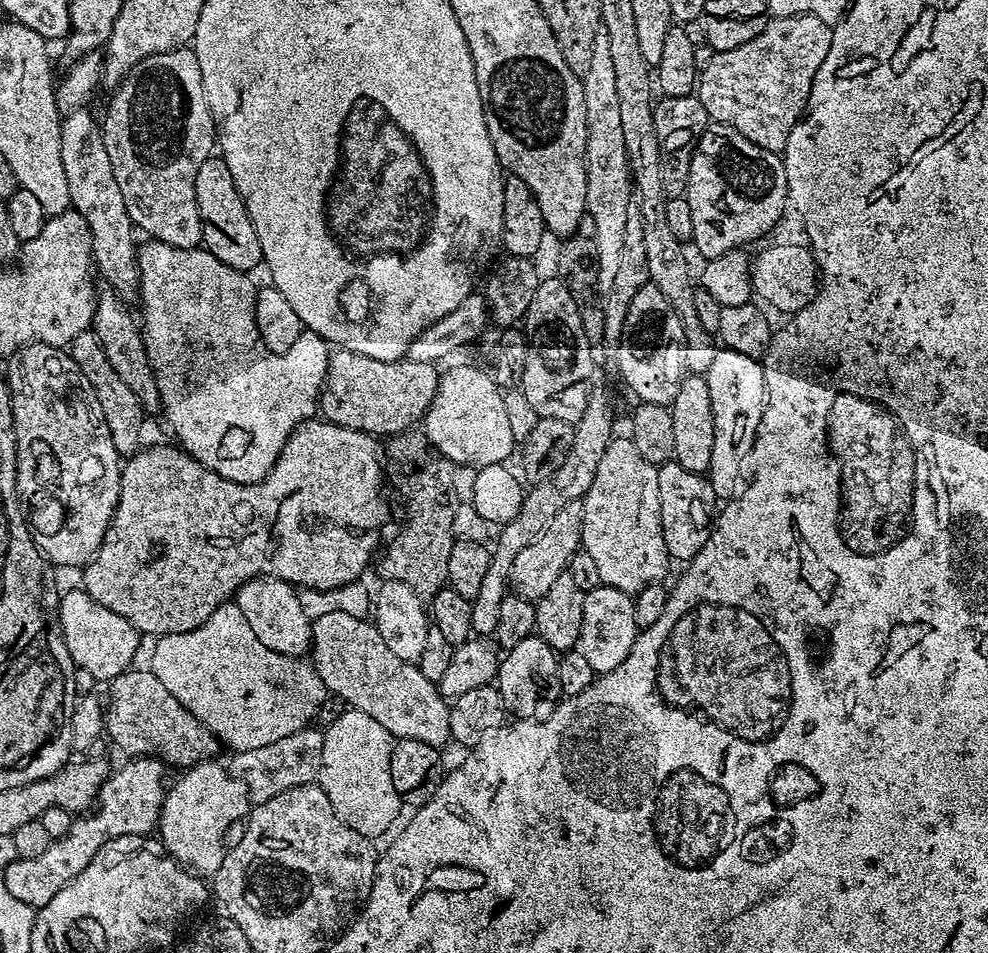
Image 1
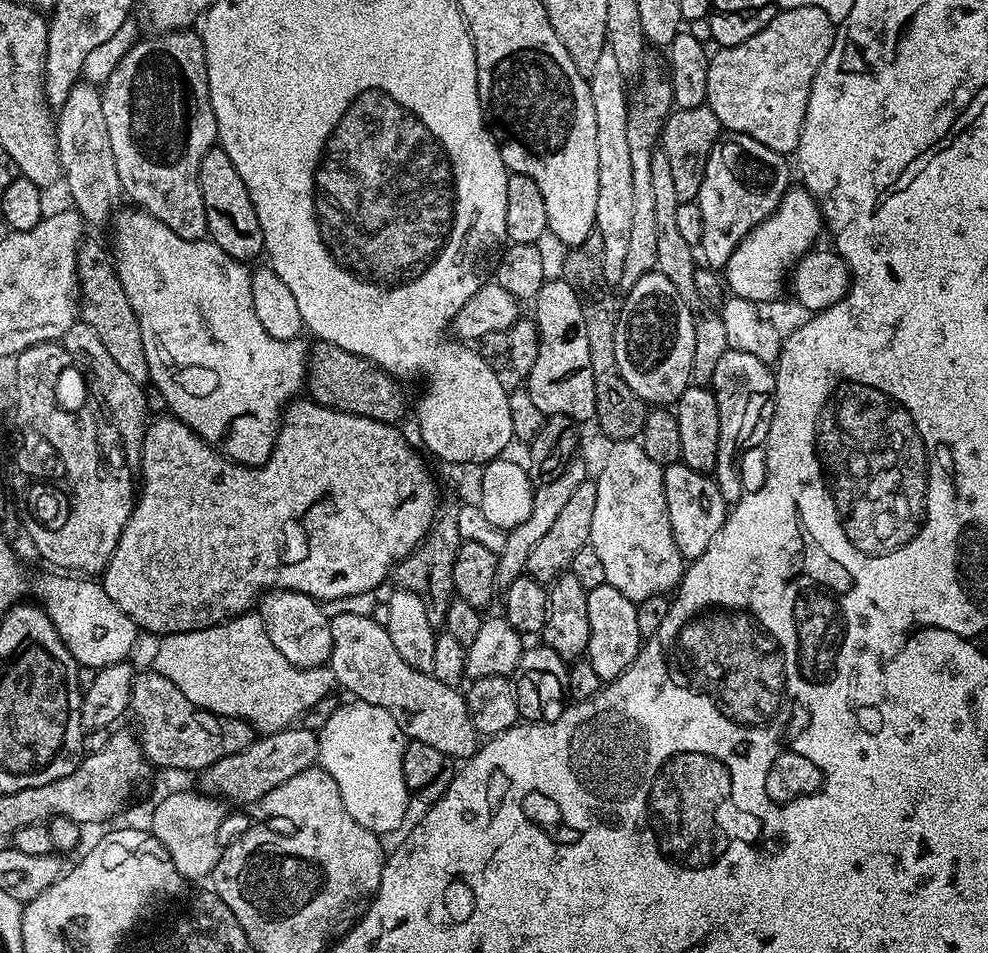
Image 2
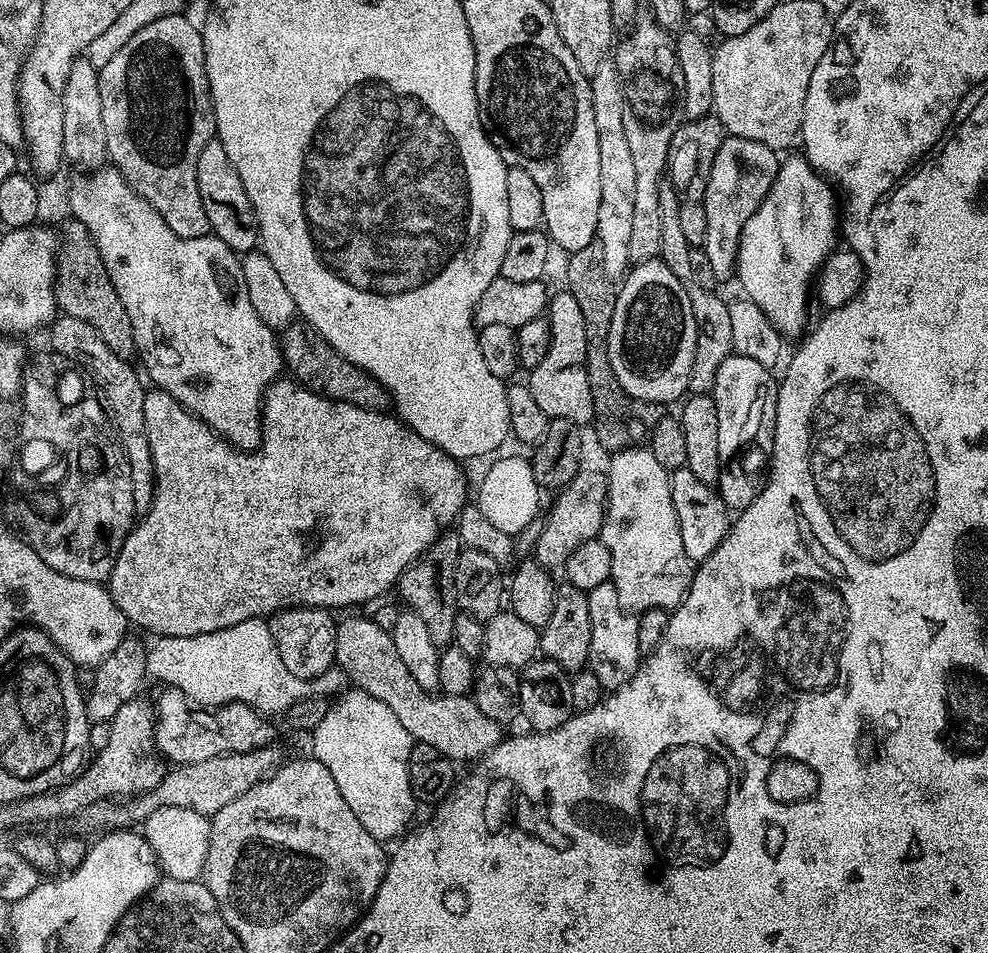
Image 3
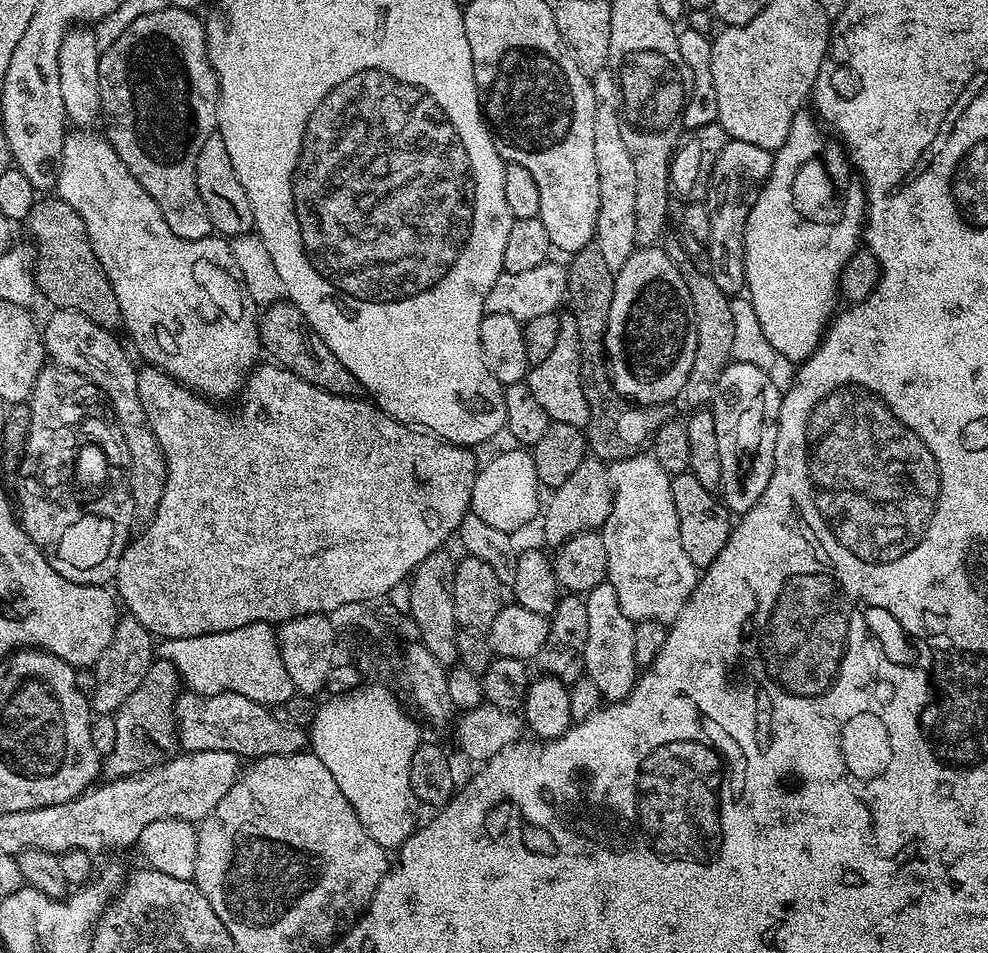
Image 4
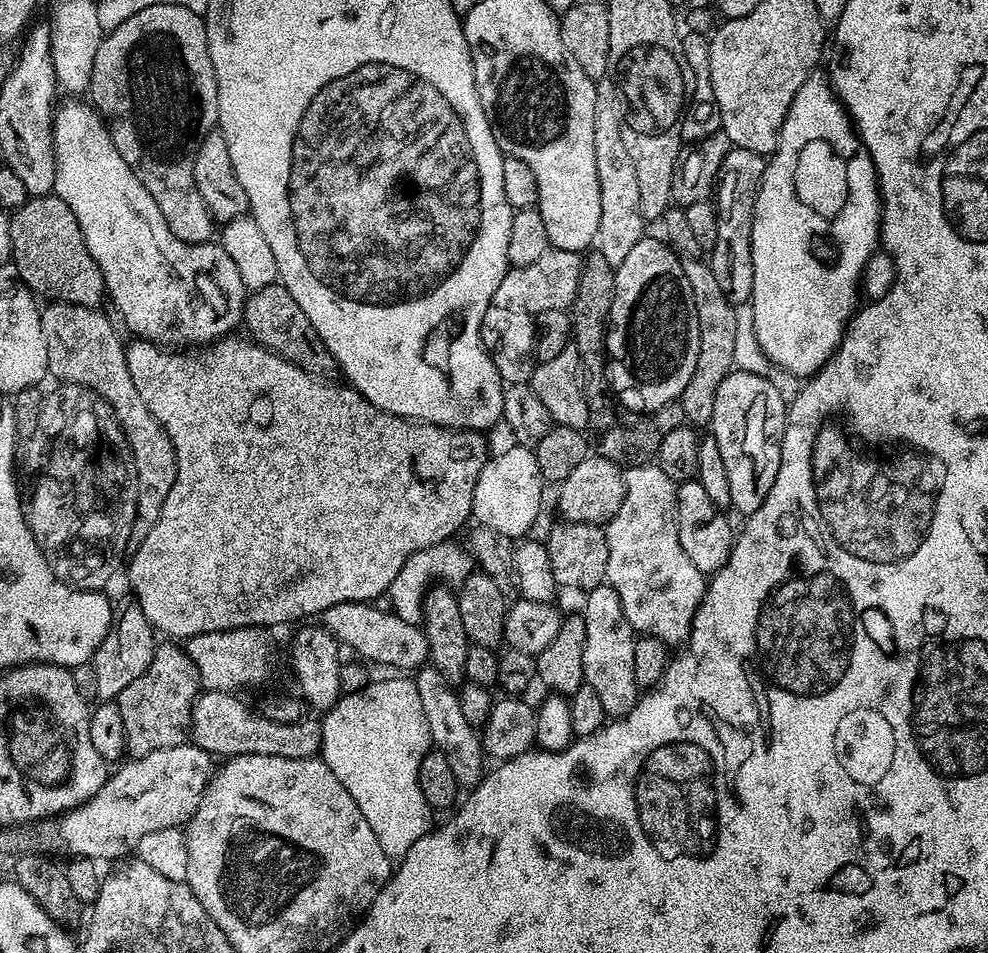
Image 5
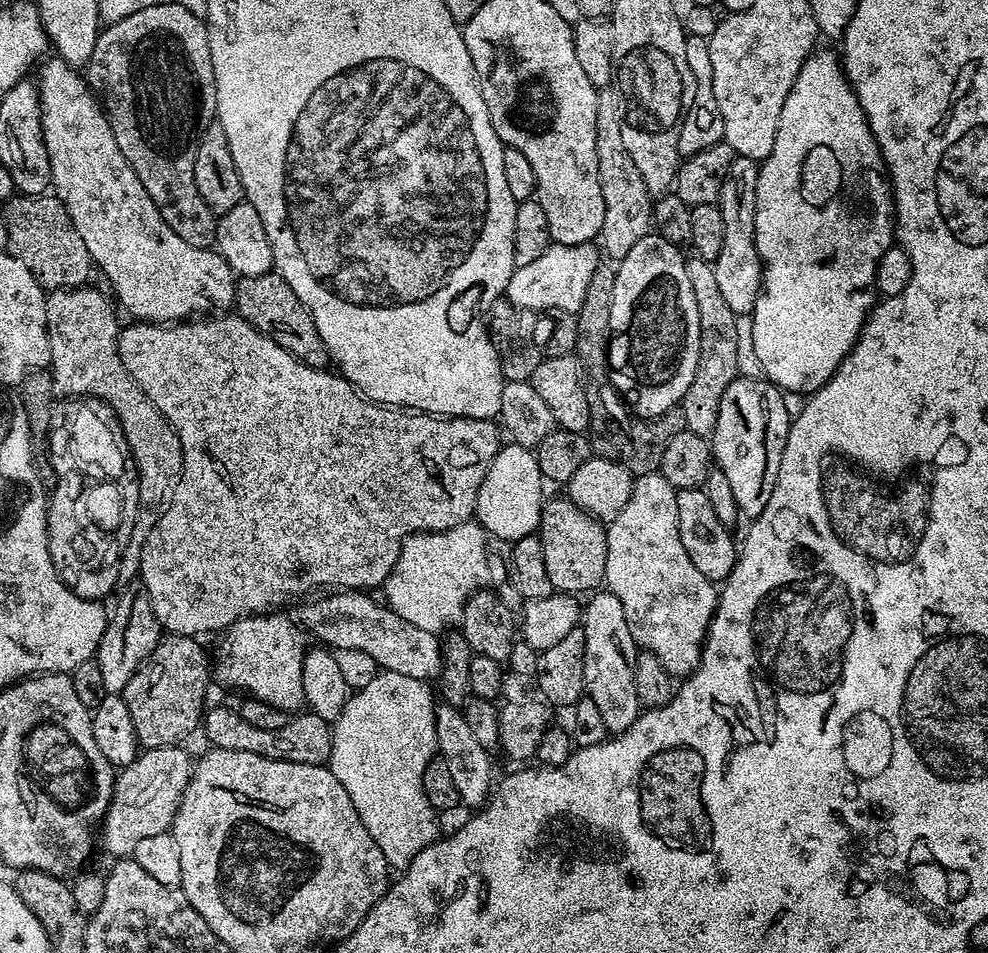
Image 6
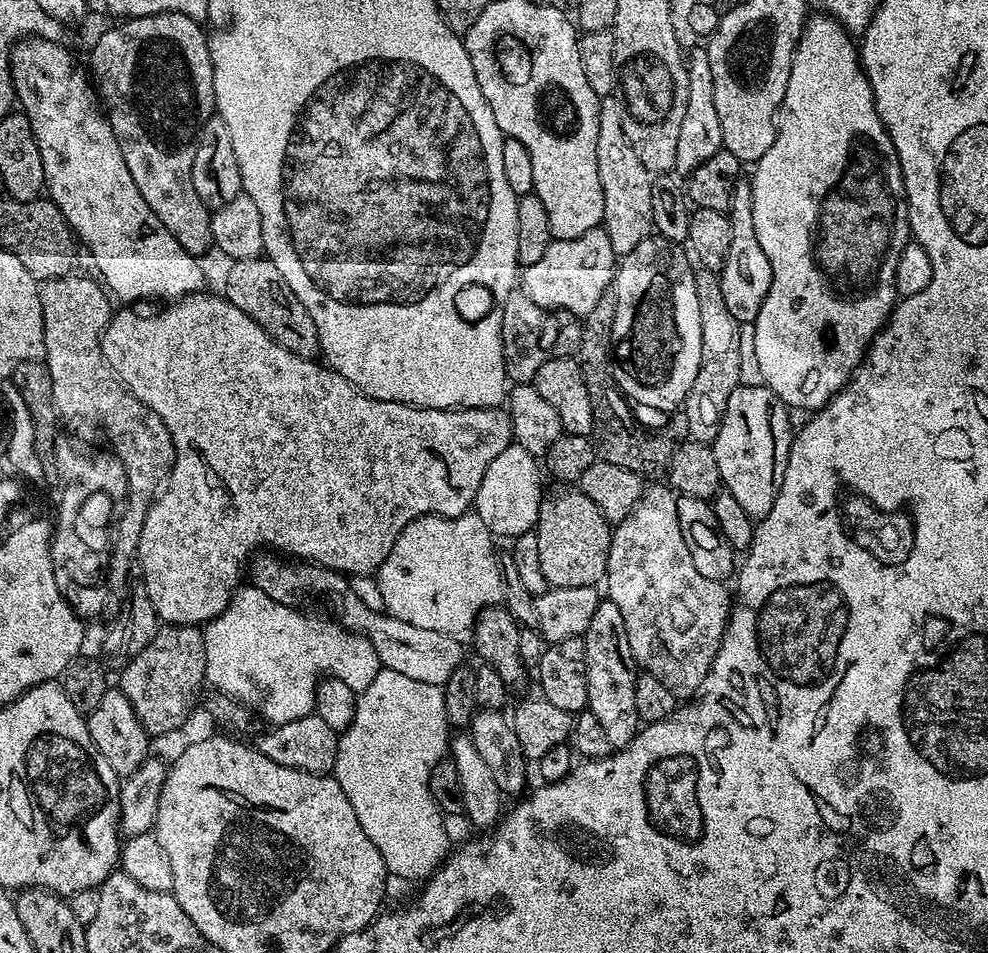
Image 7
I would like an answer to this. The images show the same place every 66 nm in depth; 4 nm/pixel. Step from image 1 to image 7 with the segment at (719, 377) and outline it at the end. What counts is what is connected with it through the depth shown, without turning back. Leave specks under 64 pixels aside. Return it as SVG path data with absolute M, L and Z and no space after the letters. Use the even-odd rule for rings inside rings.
M741 384L730 394L726 414L722 414L722 426L718 426L718 434L711 443L723 487L738 498L742 510L753 518L770 514L774 498L778 498L794 435L788 415L786 405L763 384Z

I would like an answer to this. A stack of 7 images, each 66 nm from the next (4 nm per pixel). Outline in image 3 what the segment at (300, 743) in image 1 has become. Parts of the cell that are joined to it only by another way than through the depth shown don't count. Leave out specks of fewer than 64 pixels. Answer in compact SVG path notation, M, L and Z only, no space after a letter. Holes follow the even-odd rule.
M276 746L259 748L253 752L231 752L218 758L206 758L206 762L194 762L193 764L181 764L173 767L164 777L164 781L153 792L141 794L131 801L129 808L112 808L116 806L104 806L99 809L100 820L112 830L121 826L128 826L131 820L143 821L154 809L163 806L182 806L192 808L198 814L209 818L215 816L222 806L230 806L234 798L246 794L258 782L272 775L281 763L282 757Z

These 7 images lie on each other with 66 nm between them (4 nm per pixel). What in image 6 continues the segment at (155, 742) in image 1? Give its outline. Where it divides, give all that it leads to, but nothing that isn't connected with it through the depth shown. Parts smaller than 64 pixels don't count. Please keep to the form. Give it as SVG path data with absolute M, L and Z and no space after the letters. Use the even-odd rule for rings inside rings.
M209 707L202 717L202 732L208 735L208 744L222 750L242 750L250 754L262 754L282 762L327 765L332 758L332 724L307 710L293 715L285 724L263 728L246 722L235 707Z

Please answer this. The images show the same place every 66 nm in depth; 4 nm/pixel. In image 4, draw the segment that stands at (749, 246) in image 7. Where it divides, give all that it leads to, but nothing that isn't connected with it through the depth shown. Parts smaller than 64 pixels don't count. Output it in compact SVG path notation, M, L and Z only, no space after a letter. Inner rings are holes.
M729 139L728 144L722 146L722 154L718 154L718 158L714 162L712 183L706 197L708 213L710 214L710 238L706 242L706 248L708 248L708 264L706 263L706 268L712 277L714 286L718 286L718 290L725 292L729 298L739 297L746 288L744 283L744 231L746 230L746 218L750 214L754 202L758 202L758 194L764 189L764 183L772 169L772 158L773 153L762 150L762 146L753 146L750 142L738 142Z

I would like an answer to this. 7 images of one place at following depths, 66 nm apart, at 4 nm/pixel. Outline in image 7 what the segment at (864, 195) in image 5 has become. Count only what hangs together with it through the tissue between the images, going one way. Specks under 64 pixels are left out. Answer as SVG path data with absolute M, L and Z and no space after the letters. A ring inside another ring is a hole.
M827 14L813 15L805 23L790 66L790 82L786 82L786 94L780 103L774 146L770 146L770 150L766 150L766 154L762 154L762 158L755 161L753 168L756 169L753 170L752 176L750 175L754 230L758 233L758 242L762 242L762 250L766 250L766 258L770 258L772 271L768 297L766 302L762 302L762 310L755 322L754 351L758 353L758 367L762 369L764 387L792 410L823 408L837 392L844 391L844 385L865 363L866 353L877 332L884 327L893 308L897 307L896 267L912 235L912 227L908 221L908 195L904 189L900 159L894 150L894 142L878 114L872 87L860 64L857 45L854 40L852 44L851 39L853 40L853 37L848 29Z

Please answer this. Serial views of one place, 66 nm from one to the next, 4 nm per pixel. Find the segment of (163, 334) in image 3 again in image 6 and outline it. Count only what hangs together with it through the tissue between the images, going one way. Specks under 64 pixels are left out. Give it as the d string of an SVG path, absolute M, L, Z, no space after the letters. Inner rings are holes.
M59 58L51 59L45 59L39 65L39 67L41 66L40 80L38 79L42 134L46 142L46 154L50 158L50 174L52 175L51 191L62 202L62 206L66 206L66 214L70 214L70 222L74 222L74 230L78 230L82 242L86 242L86 250L90 254L93 265L99 271L100 268L104 271L104 276L108 279L109 286L116 291L117 297L115 296L115 299L118 301L118 304L118 299L120 299L121 306L132 315L129 317L135 318L137 321L167 325L173 322L183 322L189 318L196 318L201 314L211 313L213 310L231 309L236 299L237 282L237 277L234 275L232 267L221 258L219 252L212 248L195 248L194 246L190 246L190 242L182 242L182 238L178 238L178 234L174 234L174 230L170 230L170 226L166 226L166 222L162 218L158 206L154 206L150 194L146 194L146 186L142 186L142 182L138 182L138 174L134 174L130 162L126 162L126 158L122 155L122 150L118 150L118 142L114 142L114 130L110 130L108 116L105 114L96 93L89 88L87 79L65 60Z

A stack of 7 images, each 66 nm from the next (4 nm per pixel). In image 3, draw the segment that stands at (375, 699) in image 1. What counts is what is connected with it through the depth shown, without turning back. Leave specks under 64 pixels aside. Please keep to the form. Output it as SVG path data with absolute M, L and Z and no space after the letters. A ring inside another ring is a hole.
M352 616L335 625L336 664L357 688L385 702L413 741L433 746L453 762L475 762L503 739L501 723L486 717L468 696L431 694L414 682L398 658L391 633L374 621Z

